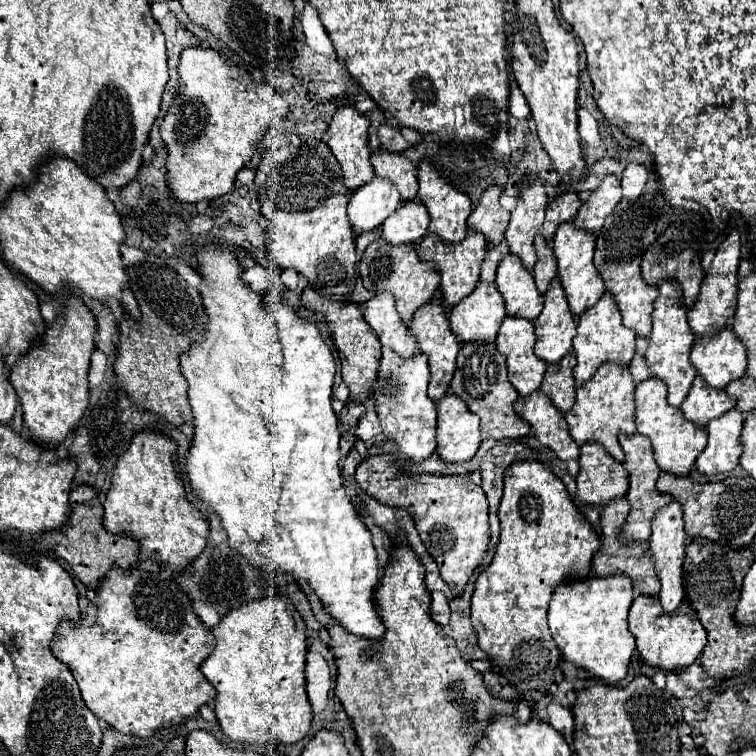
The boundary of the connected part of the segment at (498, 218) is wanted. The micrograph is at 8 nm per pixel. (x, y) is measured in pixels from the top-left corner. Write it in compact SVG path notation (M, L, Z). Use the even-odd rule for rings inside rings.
M489 187L467 219L467 227L471 231L483 233L487 245L499 245L509 225L509 211L499 205L499 197L501 189Z

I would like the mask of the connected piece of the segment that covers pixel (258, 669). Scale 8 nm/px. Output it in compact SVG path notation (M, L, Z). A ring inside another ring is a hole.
M267 597L233 609L213 629L215 649L203 661L201 673L217 689L215 713L221 731L235 743L265 745L273 739L283 745L301 741L311 727L311 705L305 691L305 655L307 637L305 623L295 619L295 607L287 597Z

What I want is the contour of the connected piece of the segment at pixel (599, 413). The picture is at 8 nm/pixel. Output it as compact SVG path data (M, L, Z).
M605 363L597 369L597 373L583 383L577 389L577 401L571 411L565 413L565 421L569 425L569 435L577 445L583 445L587 441L595 441L605 447L605 451L619 463L625 461L625 455L621 451L621 445L617 441L619 433L633 435L635 433L635 403L633 403L633 393L635 393L635 383L631 379L631 373L623 365L613 365Z

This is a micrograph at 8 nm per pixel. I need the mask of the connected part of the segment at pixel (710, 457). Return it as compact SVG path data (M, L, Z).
M737 409L707 425L707 447L697 457L697 471L705 477L717 477L733 471L739 465L739 435L743 429L743 415Z

